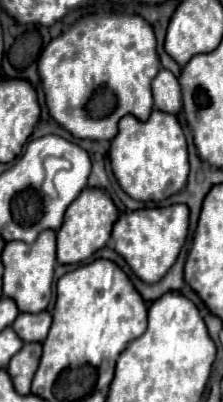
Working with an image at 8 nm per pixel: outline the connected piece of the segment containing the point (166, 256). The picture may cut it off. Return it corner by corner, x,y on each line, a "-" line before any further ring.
170,205
120,215
112,231
112,239
116,243
114,249
126,259
126,263
138,275
140,281
150,285
158,283
174,265
188,235
188,213
190,211
186,205

